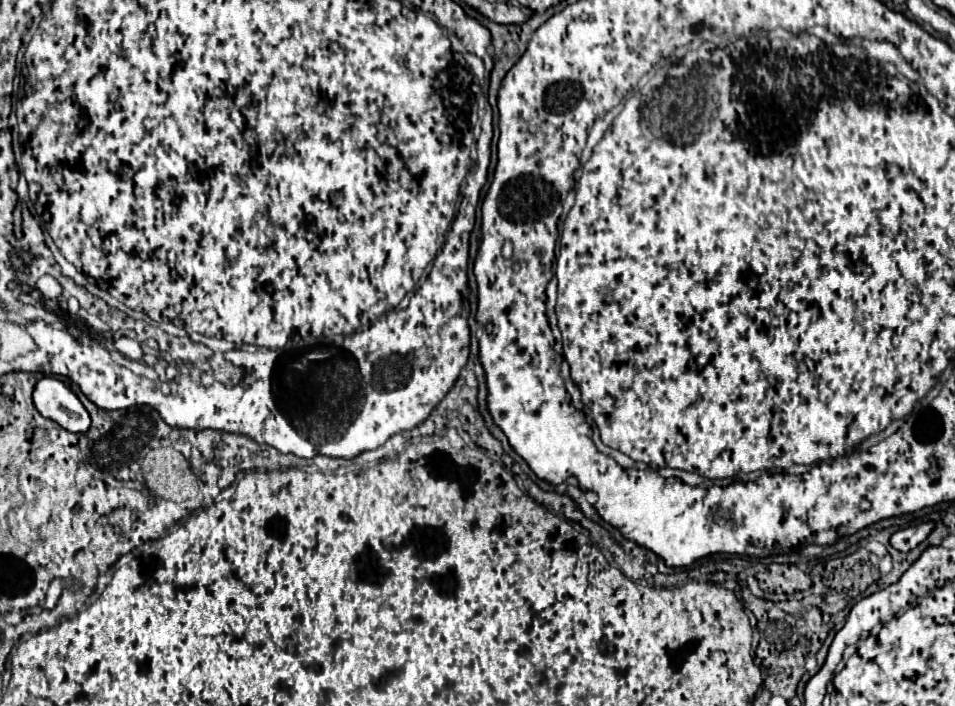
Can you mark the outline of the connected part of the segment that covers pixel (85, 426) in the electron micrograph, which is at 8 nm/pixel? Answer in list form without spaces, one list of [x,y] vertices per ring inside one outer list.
[[[44,377],[34,389],[34,405],[42,417],[56,421],[70,433],[86,433],[90,429],[90,415],[82,401],[58,379]]]

